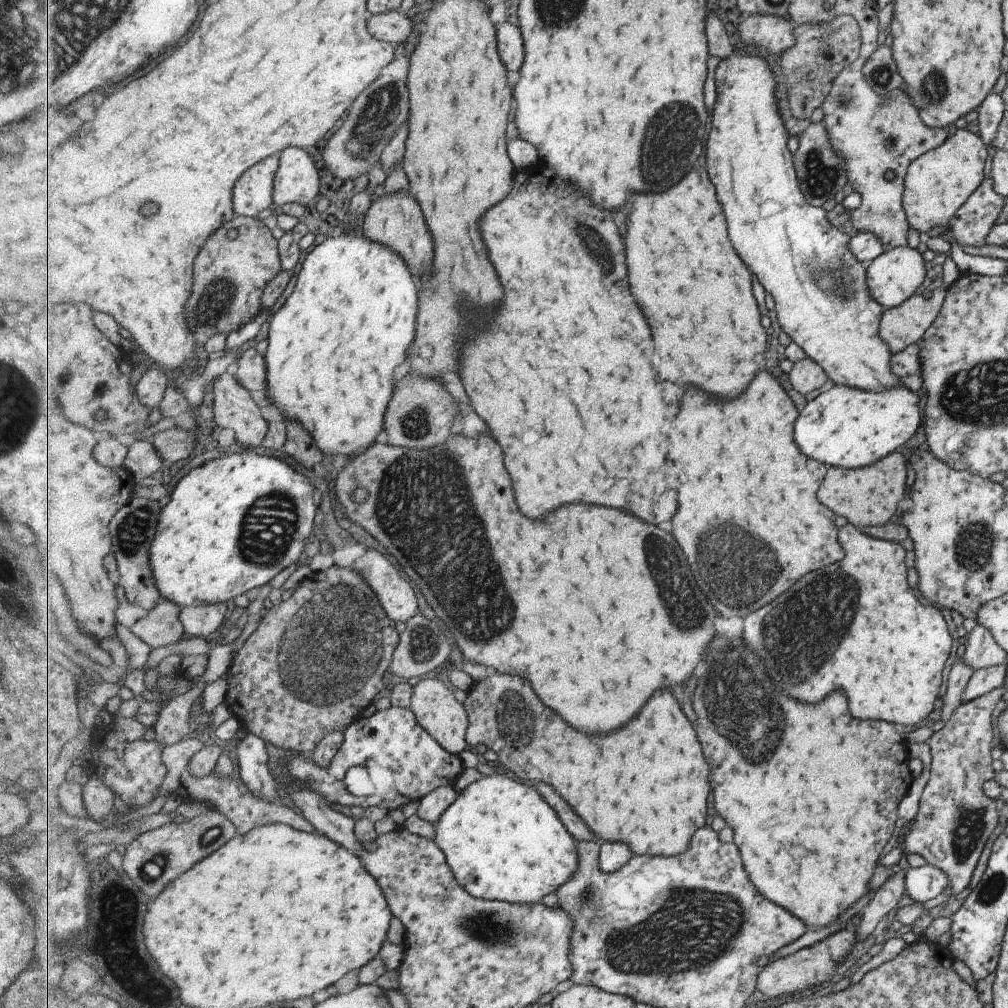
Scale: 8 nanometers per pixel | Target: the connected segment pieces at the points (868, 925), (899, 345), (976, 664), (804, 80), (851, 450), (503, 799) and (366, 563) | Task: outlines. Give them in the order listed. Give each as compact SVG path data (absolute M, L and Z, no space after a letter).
M896 867L893 873L891 874L890 878L886 881L886 883L878 890L876 890L871 898L869 904L865 907L864 914L861 916L861 921L858 926L856 926L855 930L855 938L852 945L854 945L852 950L848 951L840 961L838 962L838 965L841 962L846 961L848 958L852 957L853 950L856 949L857 945L859 945L860 942L864 942L872 932L874 932L878 922L884 918L884 916L887 916L890 911L894 911L896 909L896 905L898 902L900 902L900 899L902 896L904 896L905 891L905 869Z
M941 286L928 295L913 295L899 306L884 310L879 332L893 354L922 340L941 313L945 292Z
M972 625L971 633L963 638L961 658L974 670L993 665L1004 665L1007 653L990 637L991 633L983 625Z
M851 15L837 17L832 23L809 23L795 28L798 43L794 49L784 54L777 67L784 68L788 78L788 92L792 100L792 110L796 118L810 118L812 110L824 103L833 89L838 74L849 66L860 53L861 31Z
M902 384L896 389L885 392L865 392L856 388L835 385L830 390L816 396L812 402L807 402L802 420L798 420L796 428L796 440L798 446L806 456L812 460L818 460L822 464L834 466L834 468L858 469L870 467L870 464L886 458L888 454L896 452L898 448L907 448L921 431L920 413L922 411L922 396L916 395Z
M495 773L471 784L459 794L457 802L443 815L437 826L437 844L446 854L458 881L479 898L508 900L516 904L540 902L544 896L557 893L579 868L576 838L570 836L558 812L536 788L504 774Z
M370 549L350 567L370 582L393 620L408 624L419 614L420 598L414 586L402 576L390 558Z

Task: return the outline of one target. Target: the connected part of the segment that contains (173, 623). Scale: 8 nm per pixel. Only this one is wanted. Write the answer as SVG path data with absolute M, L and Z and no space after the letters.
M166 600L152 613L138 620L131 631L151 648L177 644L188 636L181 620L183 608L173 601Z

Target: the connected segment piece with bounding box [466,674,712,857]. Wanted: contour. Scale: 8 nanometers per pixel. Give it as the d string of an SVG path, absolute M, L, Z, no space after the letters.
M492 674L488 680L474 682L474 688L468 692L469 745L484 744L493 749L501 762L520 778L552 784L588 822L596 836L612 842L626 842L634 854L674 857L688 853L696 832L708 824L712 766L704 756L698 730L686 720L686 712L672 692L658 692L638 720L604 738L574 730L560 714L548 708L532 684L520 676Z

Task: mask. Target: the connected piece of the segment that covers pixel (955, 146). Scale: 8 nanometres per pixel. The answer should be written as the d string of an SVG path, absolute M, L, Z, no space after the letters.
M975 128L960 130L941 146L922 154L910 164L904 182L902 207L909 228L928 233L932 228L949 225L958 210L983 184L988 152Z

